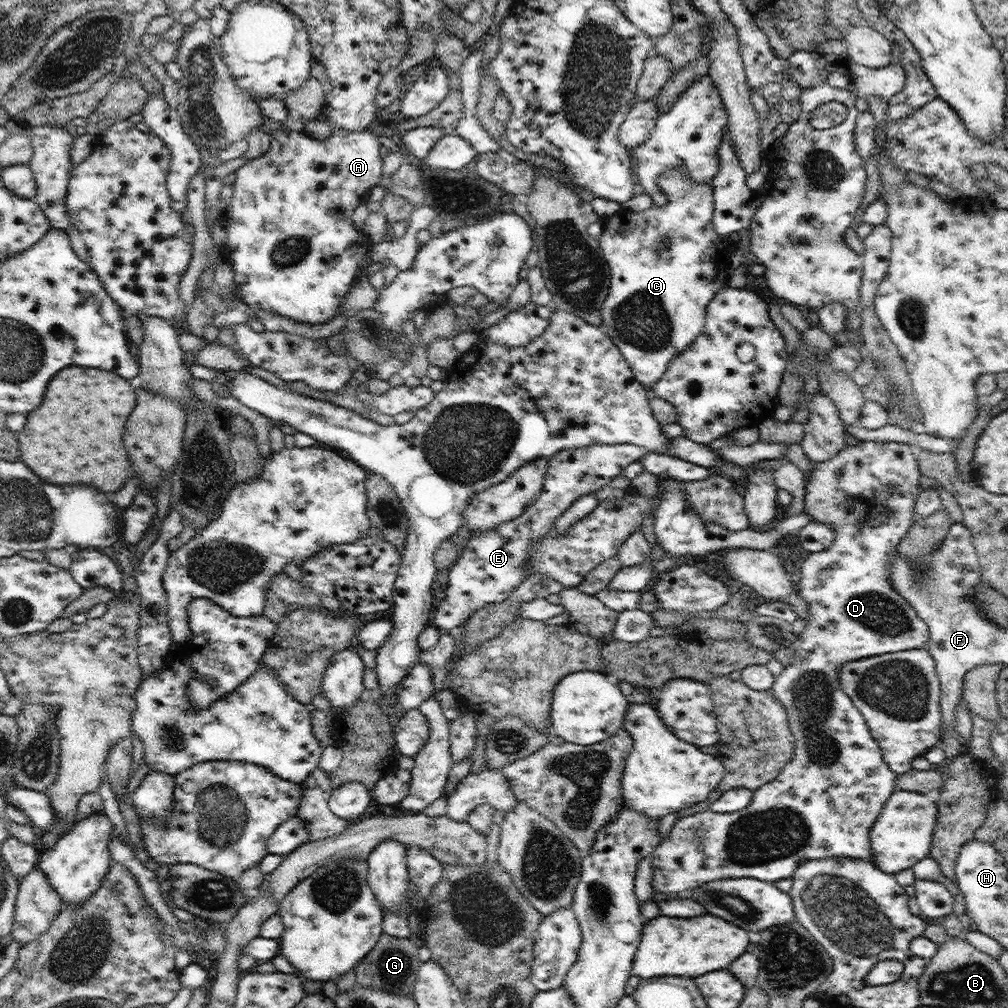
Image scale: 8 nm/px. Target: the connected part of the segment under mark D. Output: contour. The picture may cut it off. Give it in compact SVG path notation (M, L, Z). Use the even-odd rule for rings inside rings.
M861 441L856 446L847 446L847 448L834 456L832 460L826 460L822 463L814 463L810 471L810 476L806 478L806 494L804 498L804 510L812 517L812 521L820 523L830 523L830 527L834 527L836 538L830 548L824 551L813 552L808 554L802 562L800 570L795 574L796 585L800 591L800 595L804 597L804 601L808 603L808 623L806 628L800 634L800 639L796 640L796 658L794 662L784 668L784 670L775 678L771 688L774 696L784 704L786 713L788 713L788 722L794 739L796 739L796 748L794 748L794 756L790 763L782 768L780 775L761 788L753 792L753 798L749 807L740 810L739 812L718 813L706 810L686 818L680 818L674 822L674 826L670 833L661 841L661 844L649 855L653 869L653 887L658 892L678 894L682 890L693 889L700 886L702 883L710 882L718 879L752 877L769 883L776 883L782 878L792 877L794 871L806 862L812 860L823 860L832 858L842 859L859 859L868 860L874 863L875 859L871 848L870 829L876 823L880 812L884 809L884 804L890 799L890 796L895 792L897 786L897 775L884 762L880 747L870 734L866 719L862 713L854 706L852 699L840 688L840 667L842 664L848 663L854 659L862 659L864 657L883 655L888 652L898 652L910 650L910 648L925 647L929 640L928 625L918 616L918 613L907 600L900 595L900 592L893 590L893 585L890 579L890 557L894 555L894 551L898 550L898 545L902 541L902 537L906 535L908 529L912 526L914 516L914 506L916 495L920 493L920 478L919 464L916 457L915 448L908 444L898 442L863 442Z

